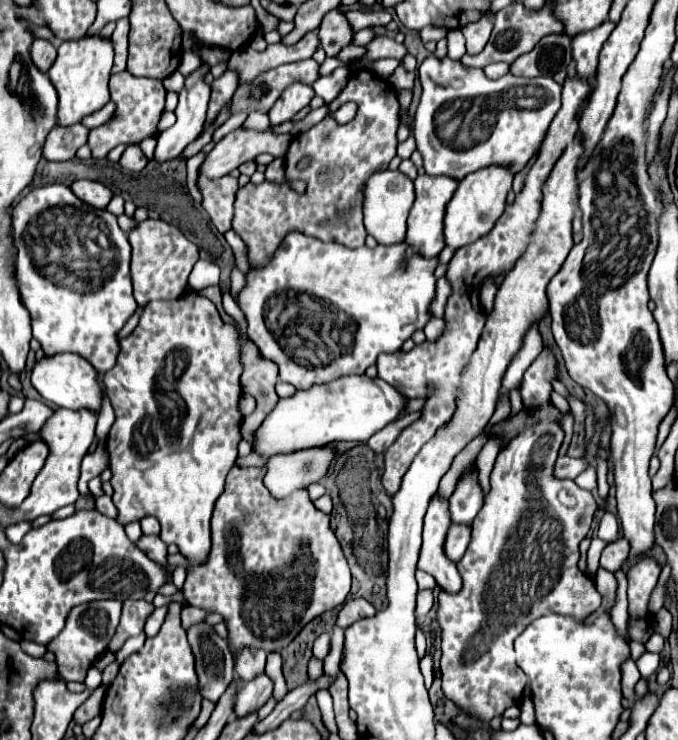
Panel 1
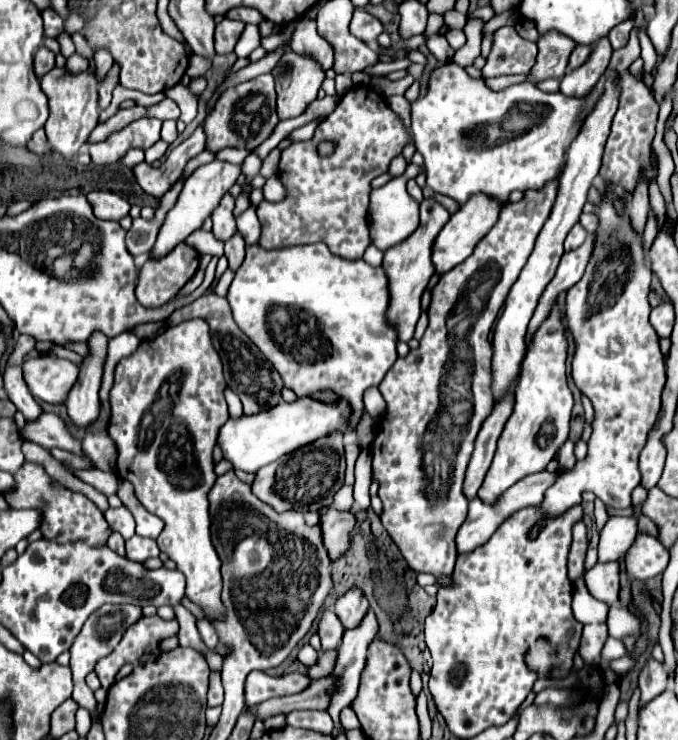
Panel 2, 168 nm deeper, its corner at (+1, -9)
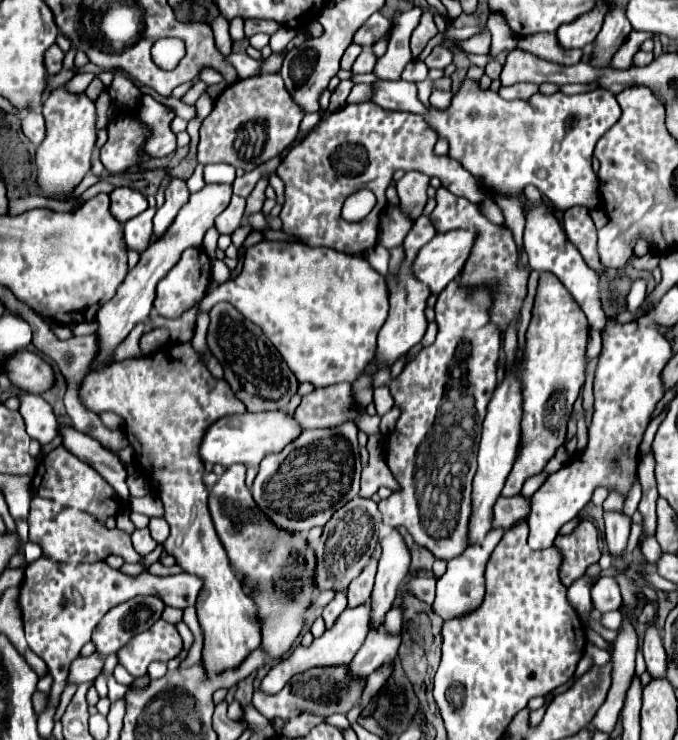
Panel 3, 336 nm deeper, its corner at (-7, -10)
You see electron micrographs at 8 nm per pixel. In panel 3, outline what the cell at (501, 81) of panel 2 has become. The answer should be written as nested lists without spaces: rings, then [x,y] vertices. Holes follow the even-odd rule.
[[[516,84],[516,86],[508,86],[508,88],[502,86],[498,94],[504,100],[528,100],[536,92],[538,92],[538,86],[532,86],[532,84]]]

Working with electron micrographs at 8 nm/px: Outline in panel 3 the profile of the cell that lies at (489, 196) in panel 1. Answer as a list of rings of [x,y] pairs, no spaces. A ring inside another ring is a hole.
[[[470,230],[438,234],[418,252],[412,264],[414,278],[426,284],[432,294],[440,294],[464,268],[474,238],[476,232]]]

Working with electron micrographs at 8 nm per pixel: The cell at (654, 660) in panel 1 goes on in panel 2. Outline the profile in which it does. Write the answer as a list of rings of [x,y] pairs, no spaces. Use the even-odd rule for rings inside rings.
[[[622,657],[622,659],[614,659],[610,667],[612,667],[614,671],[618,671],[618,673],[630,673],[630,671],[636,667],[636,661],[630,659],[630,657]]]

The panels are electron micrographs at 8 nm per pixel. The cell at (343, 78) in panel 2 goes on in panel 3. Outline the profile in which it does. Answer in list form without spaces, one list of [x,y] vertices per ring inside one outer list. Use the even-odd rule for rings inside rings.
[[[342,80],[337,88],[332,92],[328,110],[330,112],[335,112],[338,109],[344,107],[346,104],[346,99],[354,86],[351,80]]]

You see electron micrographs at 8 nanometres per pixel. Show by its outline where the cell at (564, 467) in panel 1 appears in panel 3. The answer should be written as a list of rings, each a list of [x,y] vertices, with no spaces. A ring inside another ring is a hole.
[[[520,494],[518,496],[512,496],[512,498],[504,498],[500,496],[496,500],[496,506],[494,506],[494,512],[496,512],[496,522],[494,522],[494,528],[496,526],[504,526],[506,530],[514,526],[514,522],[522,520],[528,516],[528,498],[522,498]]]

